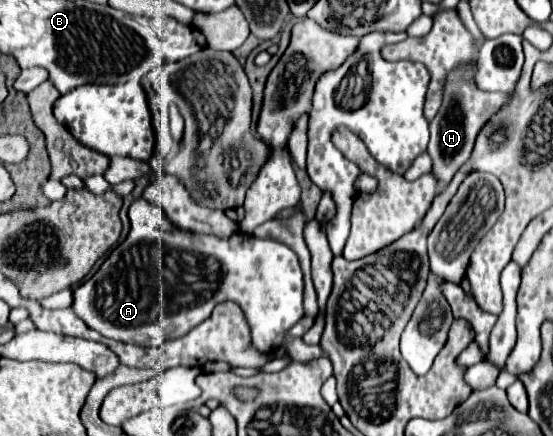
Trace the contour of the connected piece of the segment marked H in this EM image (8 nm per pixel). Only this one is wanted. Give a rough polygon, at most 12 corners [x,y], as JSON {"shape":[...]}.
{"shape":[[448,72],[430,122],[432,172],[446,186],[508,94]]}

